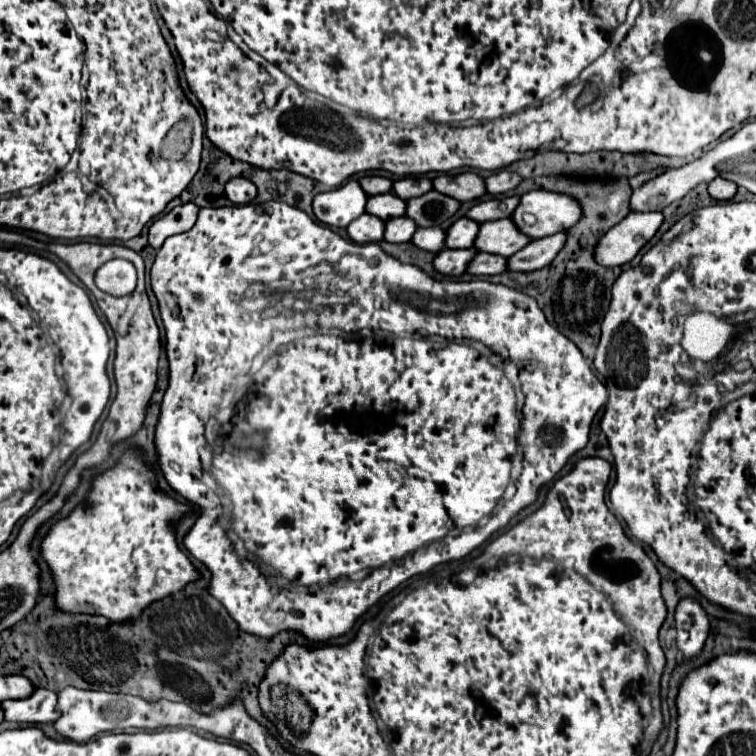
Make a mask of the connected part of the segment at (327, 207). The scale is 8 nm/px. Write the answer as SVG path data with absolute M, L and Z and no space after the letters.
M351 180L335 190L317 194L313 200L313 212L319 222L333 228L345 228L365 212L367 200L369 194L361 190L357 180Z

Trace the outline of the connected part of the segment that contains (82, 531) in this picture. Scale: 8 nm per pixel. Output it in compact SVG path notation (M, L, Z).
M127 452L117 468L95 478L87 504L75 508L69 518L51 526L41 544L41 552L53 572L57 606L61 606L61 610L101 614L109 620L125 622L127 618L137 618L151 602L181 590L197 578L195 566L177 550L173 530L169 530L169 520L187 514L189 508L159 492L153 482L155 474L143 464L139 454Z

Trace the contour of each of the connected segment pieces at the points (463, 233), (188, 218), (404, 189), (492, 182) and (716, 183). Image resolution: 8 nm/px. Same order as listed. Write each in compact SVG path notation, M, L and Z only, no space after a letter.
M463 216L459 218L449 230L447 230L447 242L445 248L471 248L477 238L479 222L473 222L471 218Z
M187 202L187 204L175 206L171 212L157 218L149 226L149 244L155 250L159 250L163 246L165 238L169 238L173 234L187 232L197 222L197 212L199 212L199 208L193 202Z
M407 176L393 184L393 192L403 200L417 198L417 196L429 192L431 188L433 188L433 182L427 176Z
M501 170L501 172L495 172L491 174L485 184L487 184L487 192L489 194L505 194L509 190L515 190L519 184L521 184L521 176L515 174L515 172L509 172L509 170Z
M715 178L713 182L709 182L709 194L715 200L731 200L737 192L737 184L725 178Z

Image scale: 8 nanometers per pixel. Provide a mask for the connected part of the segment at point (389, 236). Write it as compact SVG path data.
M399 216L387 220L385 226L385 240L387 242L409 242L417 230L417 224L411 218Z

